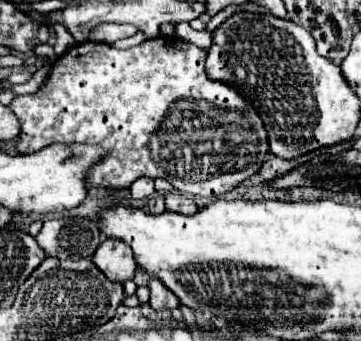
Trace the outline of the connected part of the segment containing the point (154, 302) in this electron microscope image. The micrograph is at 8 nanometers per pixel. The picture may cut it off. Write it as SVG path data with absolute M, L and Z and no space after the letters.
M150 279L150 307L154 311L162 311L162 309L176 309L178 297L172 291L166 291L166 287L162 287L162 283L158 283L158 279Z

